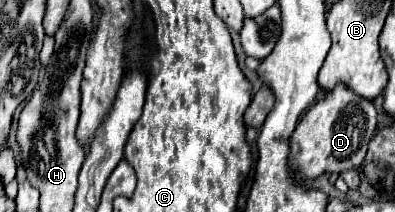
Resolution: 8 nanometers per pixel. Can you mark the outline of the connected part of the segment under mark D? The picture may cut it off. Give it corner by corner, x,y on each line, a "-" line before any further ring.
336,84
334,90
324,92
312,108
302,116
292,134
290,164
302,174
302,178
316,178
324,172
342,172
358,168
364,162
370,140
376,132
378,112
374,100
366,100
356,92
350,92
346,84

